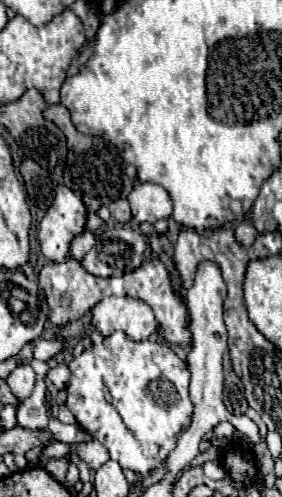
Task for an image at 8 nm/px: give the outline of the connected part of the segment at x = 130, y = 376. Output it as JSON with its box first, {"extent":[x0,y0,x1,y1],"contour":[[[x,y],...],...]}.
{"extent":[65,331,193,475],"contour":[[[113,331],[99,345],[83,349],[79,357],[69,363],[71,379],[67,385],[65,405],[75,415],[77,423],[85,427],[99,443],[103,443],[113,461],[123,469],[147,475],[161,467],[167,453],[175,447],[175,441],[183,429],[191,423],[193,403],[189,399],[189,369],[183,359],[179,359],[173,349],[159,343],[157,339],[133,341],[123,331]]]}

